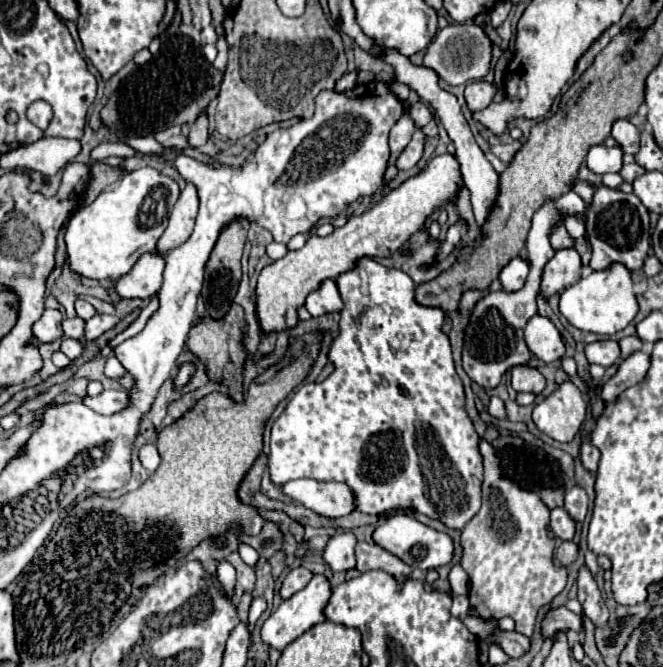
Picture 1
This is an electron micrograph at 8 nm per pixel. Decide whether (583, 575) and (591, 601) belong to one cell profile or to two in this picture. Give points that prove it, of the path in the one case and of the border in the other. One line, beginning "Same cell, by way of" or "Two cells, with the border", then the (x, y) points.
Same cell, by way of (592, 600)

